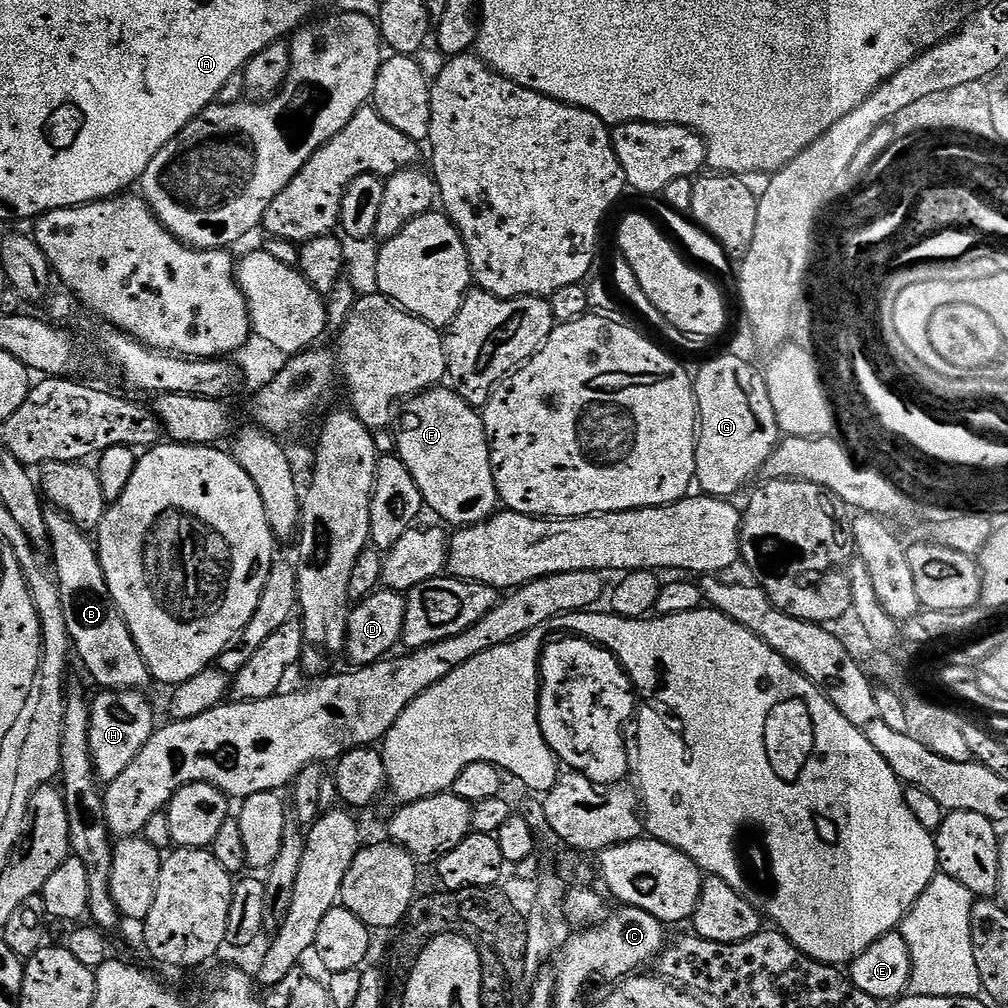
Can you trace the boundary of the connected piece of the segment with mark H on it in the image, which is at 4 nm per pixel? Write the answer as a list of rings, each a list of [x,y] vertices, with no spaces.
[[[110,688],[107,690],[97,691],[97,696],[94,695],[90,700],[92,713],[90,714],[90,750],[92,751],[92,766],[96,770],[96,779],[100,782],[110,782],[114,778],[118,778],[118,774],[122,774],[122,770],[126,770],[126,766],[130,766],[130,762],[134,762],[134,758],[138,758],[138,750],[142,750],[142,746],[146,746],[146,742],[152,737],[154,729],[157,727],[158,721],[152,717],[152,704],[144,697],[143,691],[135,688]]]

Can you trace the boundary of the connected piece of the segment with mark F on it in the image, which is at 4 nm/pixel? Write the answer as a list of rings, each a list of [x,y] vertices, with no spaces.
[[[448,386],[412,397],[405,408],[394,428],[395,455],[414,474],[425,505],[433,508],[445,525],[477,524],[491,518],[497,511],[498,497],[483,415]]]

